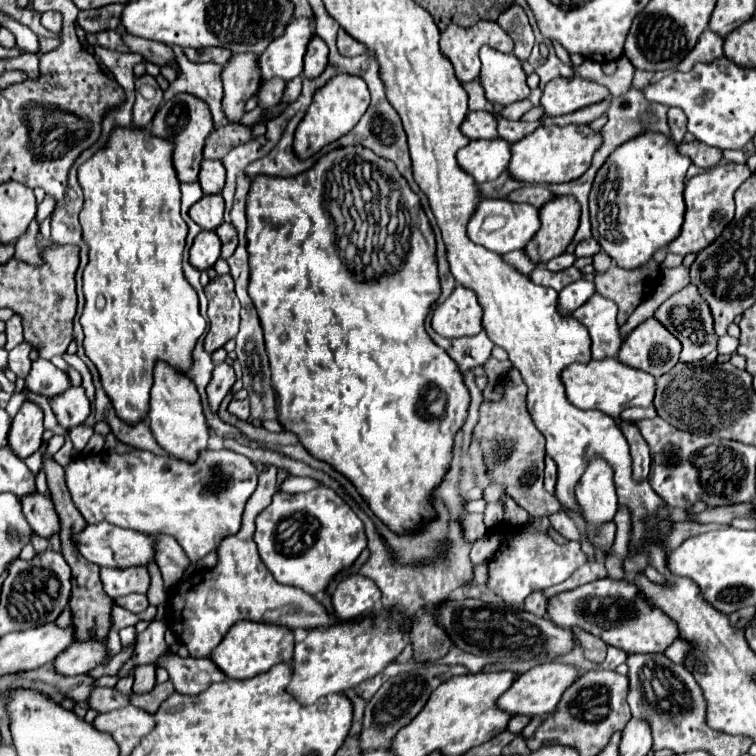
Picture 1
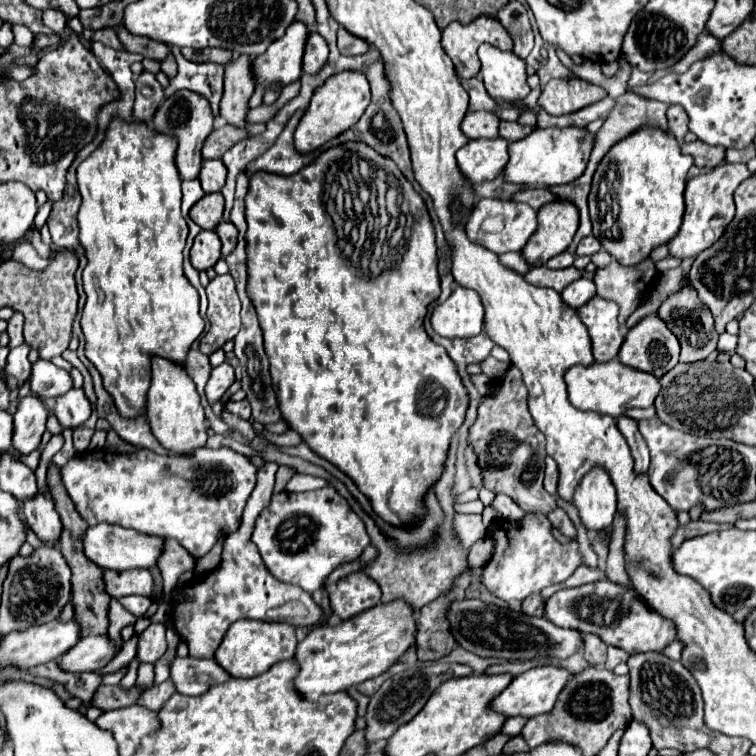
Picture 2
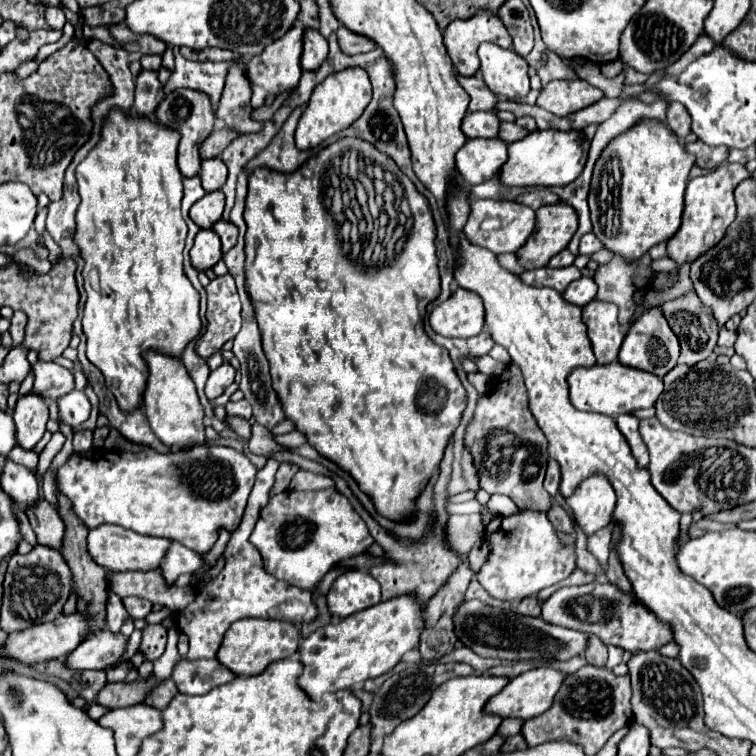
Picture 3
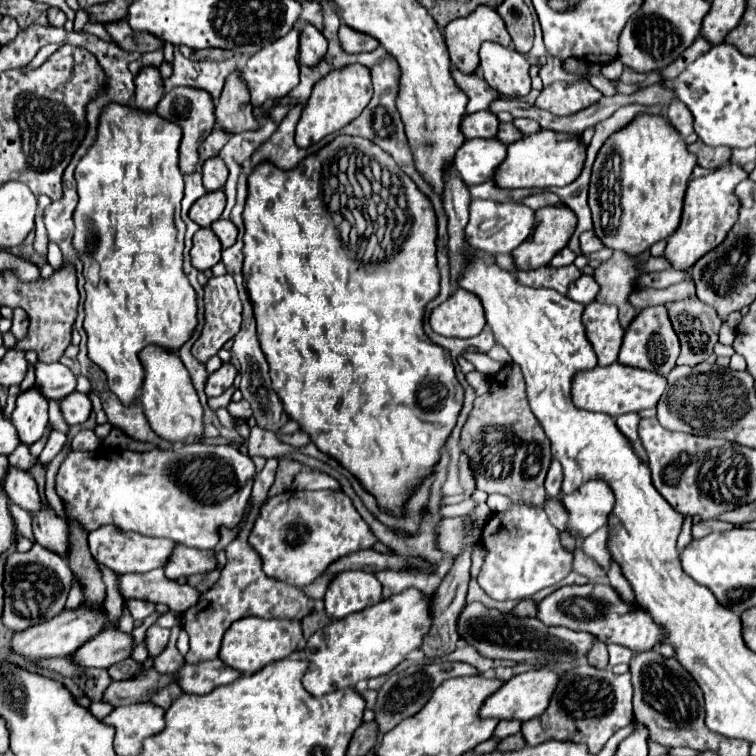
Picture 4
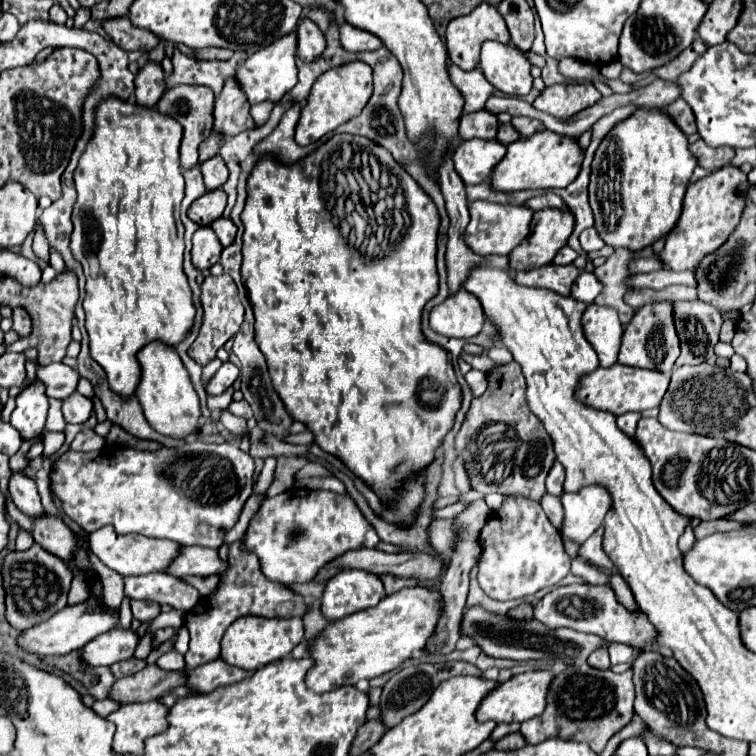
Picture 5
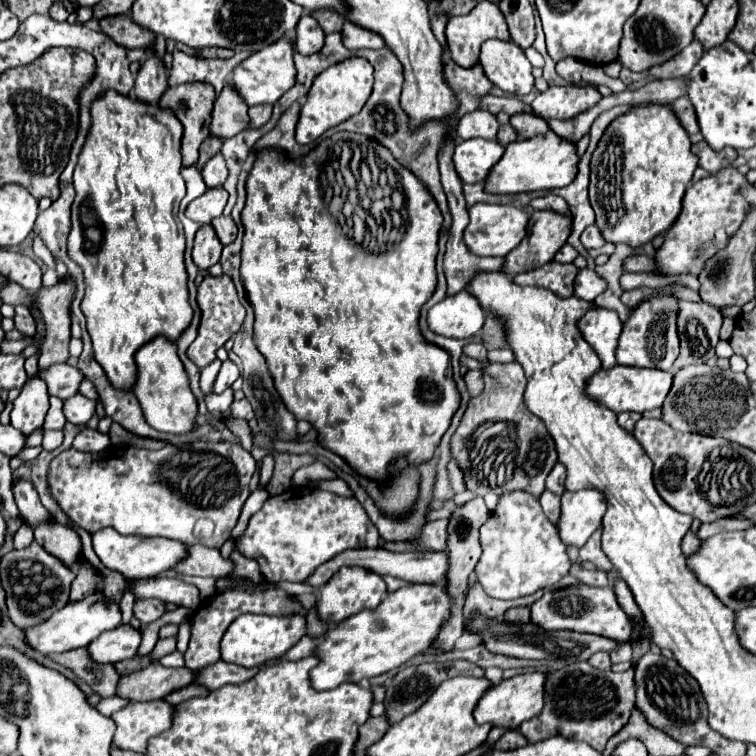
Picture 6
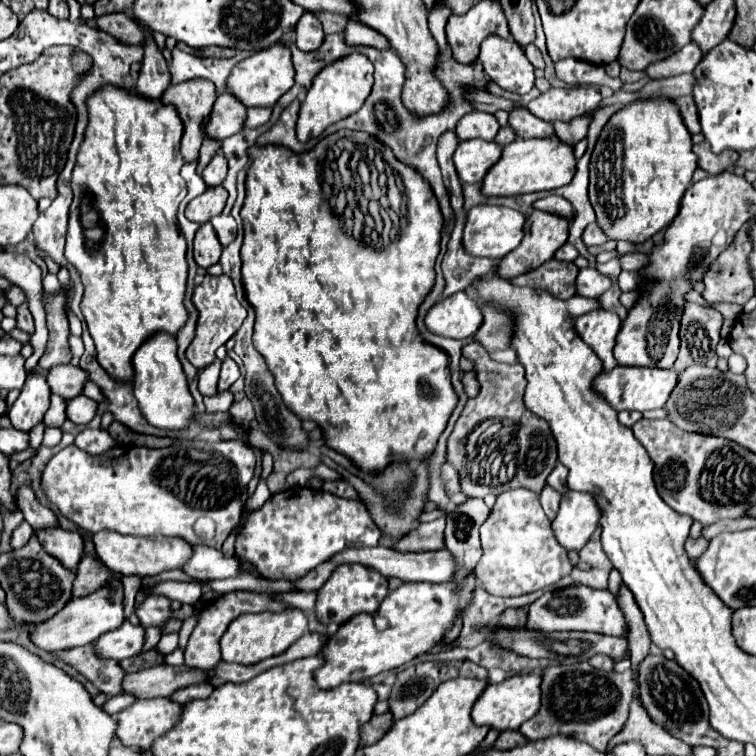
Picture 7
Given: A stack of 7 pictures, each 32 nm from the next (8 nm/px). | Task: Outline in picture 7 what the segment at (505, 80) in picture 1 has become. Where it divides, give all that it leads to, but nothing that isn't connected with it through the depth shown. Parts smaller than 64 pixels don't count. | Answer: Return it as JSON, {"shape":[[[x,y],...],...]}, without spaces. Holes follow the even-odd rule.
{"shape":[[[490,36],[480,48],[480,62],[486,76],[502,90],[514,94],[528,94],[534,86],[534,68],[528,62],[524,48],[512,38],[504,40]]]}

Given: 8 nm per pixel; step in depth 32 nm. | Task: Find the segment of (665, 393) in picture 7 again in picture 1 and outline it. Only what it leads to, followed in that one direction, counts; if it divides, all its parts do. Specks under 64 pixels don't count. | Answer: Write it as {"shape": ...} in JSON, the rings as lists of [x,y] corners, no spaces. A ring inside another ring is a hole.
{"shape":[[[606,358],[606,360],[590,360],[586,364],[570,364],[562,370],[560,380],[566,388],[566,398],[582,410],[600,410],[612,418],[620,416],[626,408],[632,406],[650,406],[652,396],[656,390],[656,380],[648,376],[646,372],[640,372],[636,368],[628,368],[626,364],[620,364],[618,358]]]}

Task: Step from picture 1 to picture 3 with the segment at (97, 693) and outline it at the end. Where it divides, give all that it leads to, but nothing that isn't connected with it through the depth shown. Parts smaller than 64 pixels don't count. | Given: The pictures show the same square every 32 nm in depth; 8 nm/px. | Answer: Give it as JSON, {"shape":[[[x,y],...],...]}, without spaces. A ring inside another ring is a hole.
{"shape":[[[152,676],[148,682],[140,682],[136,680],[134,684],[106,684],[100,692],[96,702],[108,710],[114,708],[124,708],[124,706],[132,706],[132,704],[140,704],[144,700],[144,694],[148,694],[154,686],[156,686],[156,678]]]}

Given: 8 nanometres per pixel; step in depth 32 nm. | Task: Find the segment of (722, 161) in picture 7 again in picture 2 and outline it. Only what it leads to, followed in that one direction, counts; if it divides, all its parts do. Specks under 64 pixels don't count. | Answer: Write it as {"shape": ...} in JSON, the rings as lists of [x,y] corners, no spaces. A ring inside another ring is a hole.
{"shape":[[[700,140],[692,144],[682,144],[682,154],[692,156],[694,164],[704,170],[712,170],[724,162],[724,150],[720,146],[708,146]]]}

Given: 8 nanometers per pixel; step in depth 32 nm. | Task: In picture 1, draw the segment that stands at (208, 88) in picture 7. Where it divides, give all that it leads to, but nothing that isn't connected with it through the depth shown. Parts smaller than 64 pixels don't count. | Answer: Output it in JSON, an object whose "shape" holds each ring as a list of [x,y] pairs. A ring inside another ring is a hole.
{"shape":[[[188,94],[174,96],[172,100],[164,102],[162,108],[156,112],[156,116],[152,120],[152,126],[150,126],[150,134],[158,136],[158,138],[172,140],[172,144],[174,144],[172,164],[174,164],[176,176],[182,184],[198,180],[200,164],[204,160],[202,148],[204,148],[204,142],[206,142],[208,134],[212,132],[212,128],[214,126],[212,126],[212,116],[208,112],[208,106],[202,100],[196,100],[194,96],[188,96]]]}

